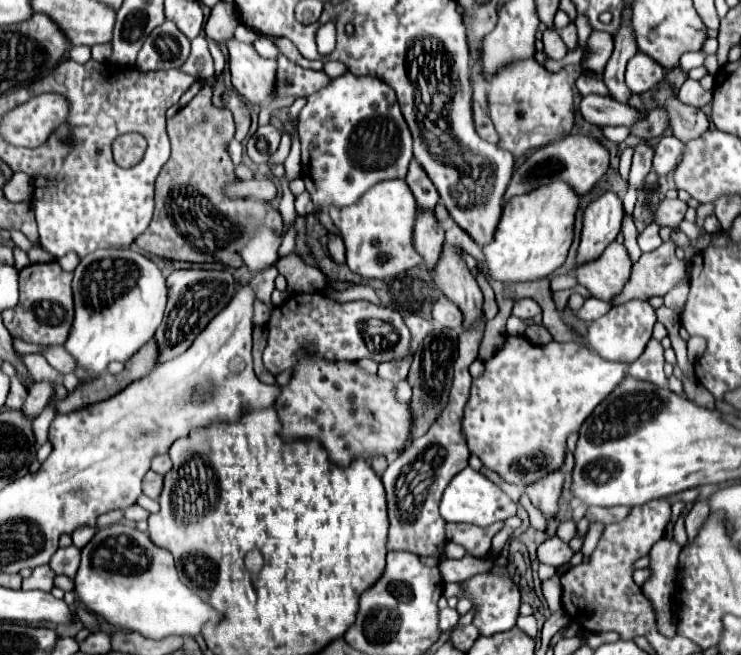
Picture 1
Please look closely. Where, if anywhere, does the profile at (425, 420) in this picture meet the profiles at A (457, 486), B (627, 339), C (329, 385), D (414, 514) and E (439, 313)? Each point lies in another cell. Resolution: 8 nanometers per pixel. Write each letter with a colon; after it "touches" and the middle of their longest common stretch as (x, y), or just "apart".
A: apart
B: apart
C: touches (411, 421)
D: touches (449, 390)
E: touches (448, 328)

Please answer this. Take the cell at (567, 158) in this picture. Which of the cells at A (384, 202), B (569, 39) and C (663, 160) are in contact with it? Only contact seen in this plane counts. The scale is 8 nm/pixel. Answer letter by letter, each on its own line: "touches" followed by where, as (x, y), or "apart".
A: apart
B: apart
C: apart

